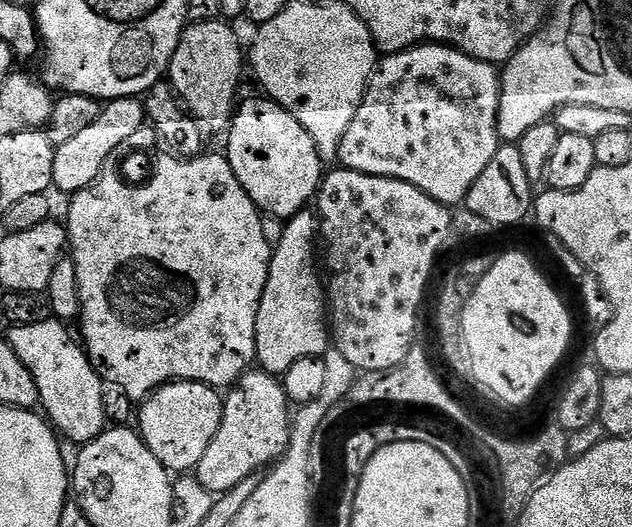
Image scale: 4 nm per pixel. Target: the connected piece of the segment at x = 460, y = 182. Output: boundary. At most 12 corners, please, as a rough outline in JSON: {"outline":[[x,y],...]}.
{"outline":[[443,44],[377,61],[345,170],[467,199],[501,71]]}

